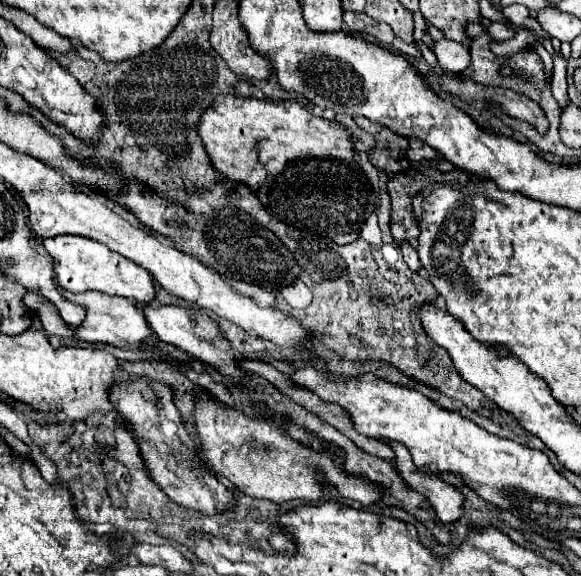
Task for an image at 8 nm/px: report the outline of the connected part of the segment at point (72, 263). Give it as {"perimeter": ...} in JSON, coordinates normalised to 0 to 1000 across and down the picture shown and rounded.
{"perimeter":[[[91,410],[84,417],[71,417],[71,424],[91,448],[95,486],[108,503],[119,503],[126,510],[150,507],[150,503],[170,503],[177,510],[222,517],[232,528],[256,528],[267,514],[260,476],[250,465],[222,455],[208,441],[188,434],[174,420],[153,417],[146,410]]]}

